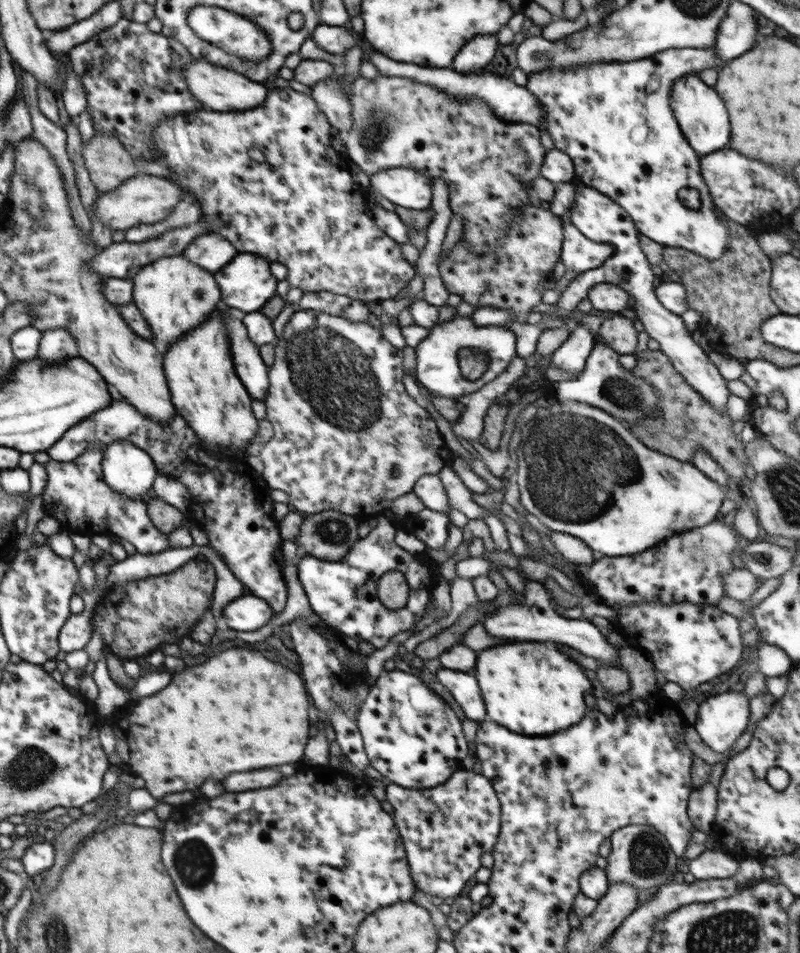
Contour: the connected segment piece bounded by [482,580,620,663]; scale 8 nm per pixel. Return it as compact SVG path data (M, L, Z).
M528 580L525 584L523 594L525 603L512 603L507 606L500 606L496 611L485 616L483 626L492 638L512 638L512 640L538 640L538 642L551 641L553 644L564 644L597 660L606 663L618 660L618 647L608 643L606 637L600 633L590 620L568 619L559 615L551 605L551 597L548 590L541 582Z

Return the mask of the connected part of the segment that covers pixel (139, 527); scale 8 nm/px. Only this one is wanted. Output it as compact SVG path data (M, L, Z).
M94 446L88 451L83 452L80 457L74 459L74 462L48 461L44 464L48 473L48 481L42 493L43 507L45 514L55 518L61 525L62 530L79 534L80 536L92 537L95 534L100 536L118 537L128 541L136 547L136 551L142 555L160 554L161 552L171 550L171 543L166 535L156 528L148 516L148 505L146 501L132 500L124 498L118 492L114 492L105 480L104 468L104 448Z

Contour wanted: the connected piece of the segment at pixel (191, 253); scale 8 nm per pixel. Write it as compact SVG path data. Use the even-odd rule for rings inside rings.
M210 232L194 240L181 254L188 257L190 261L202 264L201 268L206 268L207 272L216 273L232 262L238 253L238 249L228 239Z

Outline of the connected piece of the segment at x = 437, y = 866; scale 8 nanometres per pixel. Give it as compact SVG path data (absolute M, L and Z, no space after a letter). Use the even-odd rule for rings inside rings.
M459 769L451 775L451 778L448 781L444 782L444 784L435 786L434 788L400 788L400 786L396 786L396 784L390 783L386 787L386 792L386 800L392 805L392 808L394 809L392 818L394 820L394 824L396 824L396 828L398 828L398 832L400 832L404 848L406 848L406 858L408 860L408 866L410 866L411 873L410 877L412 878L413 883L416 884L416 889L422 890L428 895L439 896L443 899L458 897L460 892L466 888L466 883L470 882L470 880L472 880L472 877L475 876L475 873L478 871L478 869L482 867L482 864L480 864L480 858L482 854L485 852L491 852L498 840L498 835L501 827L501 805L492 782L490 782L490 780L482 774L476 774L473 771Z

